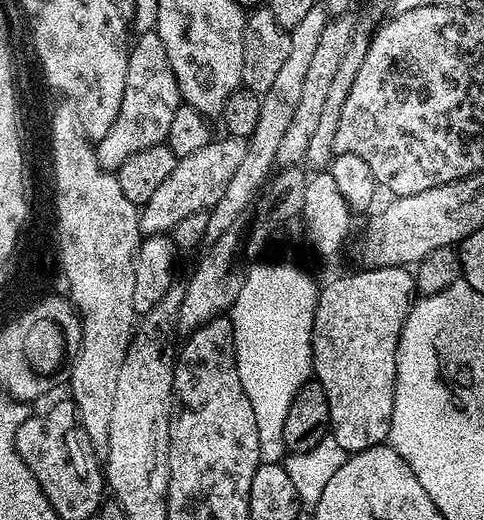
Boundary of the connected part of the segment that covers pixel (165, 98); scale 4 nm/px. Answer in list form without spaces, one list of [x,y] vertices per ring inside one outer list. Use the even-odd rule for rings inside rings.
[[[154,30],[139,33],[128,49],[126,90],[122,94],[118,118],[114,118],[114,126],[106,130],[106,138],[94,144],[100,165],[107,172],[115,173],[122,162],[130,158],[130,154],[138,154],[138,150],[165,143],[174,110],[178,110],[181,102],[178,82],[174,78],[174,70],[170,70],[170,58],[166,58],[166,46],[162,46],[162,38],[158,38]]]

